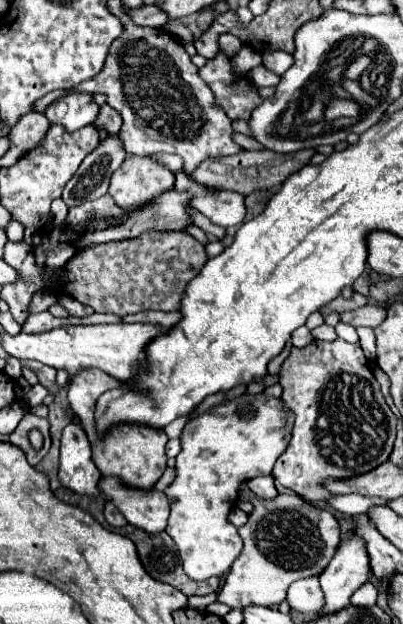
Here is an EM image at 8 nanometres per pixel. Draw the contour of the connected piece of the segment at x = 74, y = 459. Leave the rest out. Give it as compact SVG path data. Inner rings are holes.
M67 424L61 436L61 468L59 468L59 480L65 488L71 488L77 494L89 494L89 496L99 496L99 488L95 482L99 482L99 470L91 460L91 446L87 440L87 434L81 426Z

